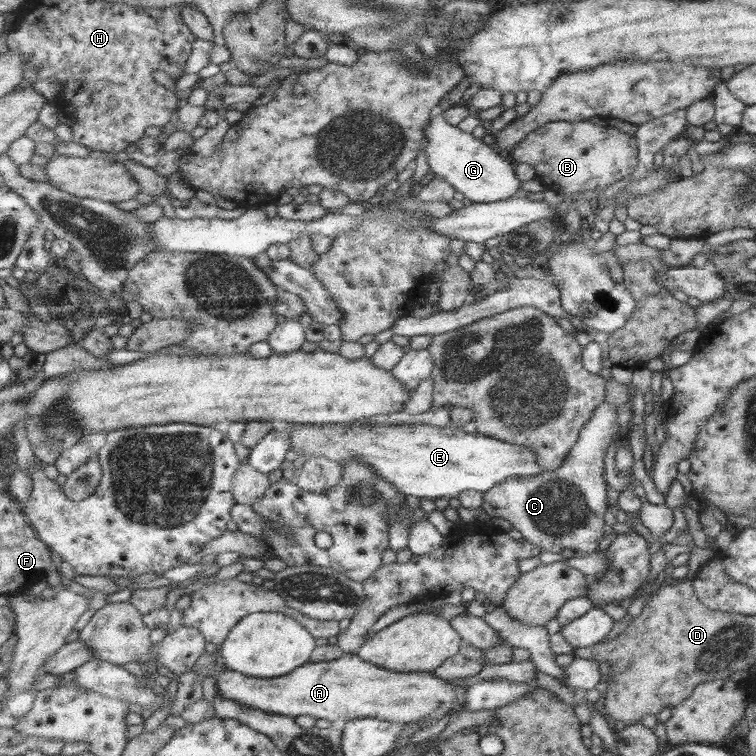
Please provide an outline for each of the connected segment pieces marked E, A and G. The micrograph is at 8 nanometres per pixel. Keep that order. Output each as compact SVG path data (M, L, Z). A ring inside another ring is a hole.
M345 423L327 424L285 424L287 430L292 432L293 450L298 454L304 454L307 458L313 455L323 455L331 460L343 464L343 461L357 457L369 465L375 467L375 471L385 477L385 480L393 483L406 495L419 498L458 498L465 491L477 490L477 492L489 491L495 484L505 479L525 478L535 476L544 472L543 467L537 463L535 453L525 445L509 444L507 441L497 440L495 437L470 433L467 429L457 428L447 424L443 428L431 426L431 424L412 424L394 426L375 426L367 428L361 424L355 424L349 429Z
M344 655L329 662L309 662L289 675L279 678L254 678L231 668L216 677L217 694L256 710L285 715L314 716L325 720L353 720L377 717L394 723L415 721L437 722L451 709L464 710L466 696L459 696L453 680L441 680L431 673L401 673L362 660L357 655Z
M442 109L436 111L429 125L425 127L425 136L424 154L427 156L431 171L436 177L449 182L456 191L473 203L485 204L509 199L517 190L519 182L513 176L513 168L501 156L491 152L487 144L473 138L473 134L449 123Z

